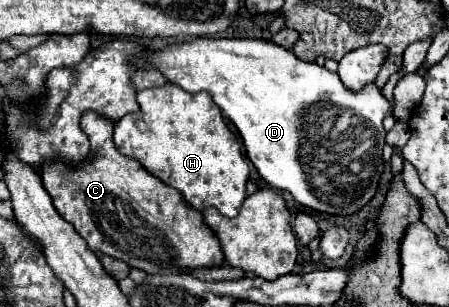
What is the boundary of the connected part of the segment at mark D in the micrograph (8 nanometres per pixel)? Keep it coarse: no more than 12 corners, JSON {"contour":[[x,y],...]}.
{"contour":[[249,38],[147,48],[271,186],[353,214],[393,106]]}

